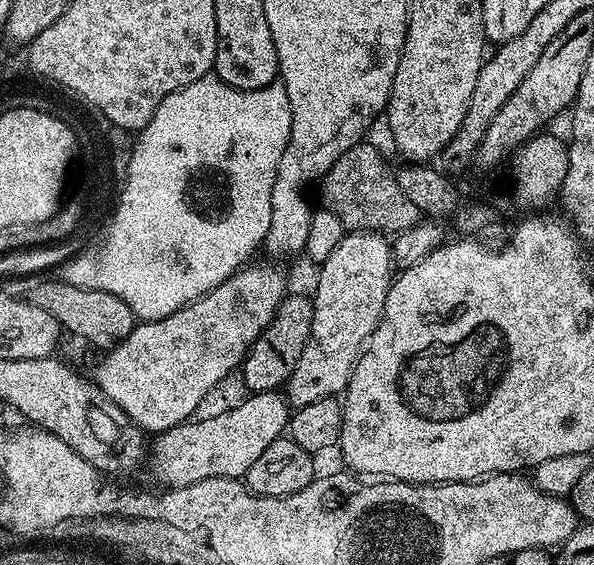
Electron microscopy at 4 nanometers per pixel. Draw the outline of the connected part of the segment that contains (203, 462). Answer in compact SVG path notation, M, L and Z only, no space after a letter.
M283 391L258 392L247 397L241 404L220 412L217 416L208 416L205 420L193 418L185 423L174 426L170 430L159 433L156 440L151 441L150 452L156 455L156 461L152 464L152 472L161 480L161 485L171 488L190 486L190 482L202 482L202 478L237 478L247 477L250 466L270 446L270 442L281 439L285 435L290 419L290 405Z

